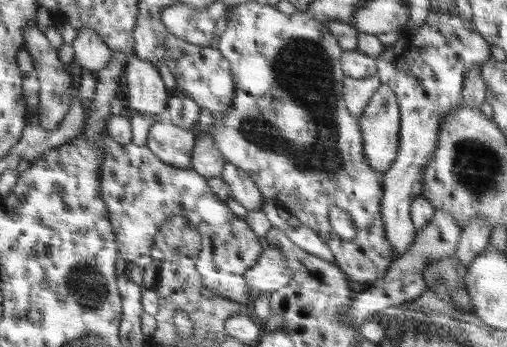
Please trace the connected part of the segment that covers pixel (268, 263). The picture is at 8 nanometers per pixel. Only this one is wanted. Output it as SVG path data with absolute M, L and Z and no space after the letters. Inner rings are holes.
M269 248L259 255L257 263L247 270L243 280L251 292L251 303L263 292L275 292L291 283L291 271L287 268L285 256L277 248Z

